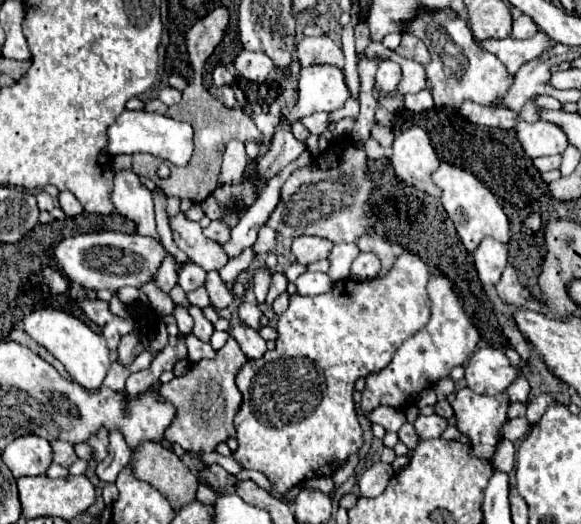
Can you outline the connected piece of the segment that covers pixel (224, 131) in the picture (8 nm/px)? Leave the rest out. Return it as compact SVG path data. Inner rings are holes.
M192 82L186 86L182 100L176 106L170 106L170 116L174 120L188 122L194 128L194 154L186 166L174 166L170 162L160 160L150 154L134 154L134 156L116 156L112 160L114 170L124 170L132 168L136 174L150 178L166 196L178 196L178 198L188 198L194 200L196 204L204 202L214 190L216 190L216 180L220 174L220 164L222 164L222 154L226 144L230 140L240 140L240 142L262 142L262 134L256 128L254 120L242 110L242 108L226 108L222 106L210 92L202 86L202 82ZM166 163L170 166L172 174L164 180L158 178L156 168L158 164Z

